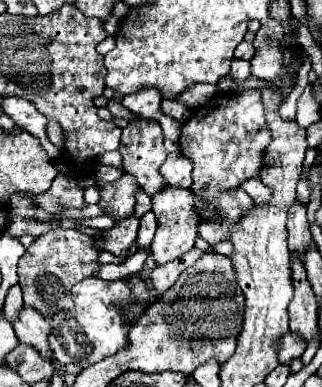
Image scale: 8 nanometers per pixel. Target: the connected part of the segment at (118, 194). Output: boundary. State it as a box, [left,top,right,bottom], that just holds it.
[96,174,138,220]

